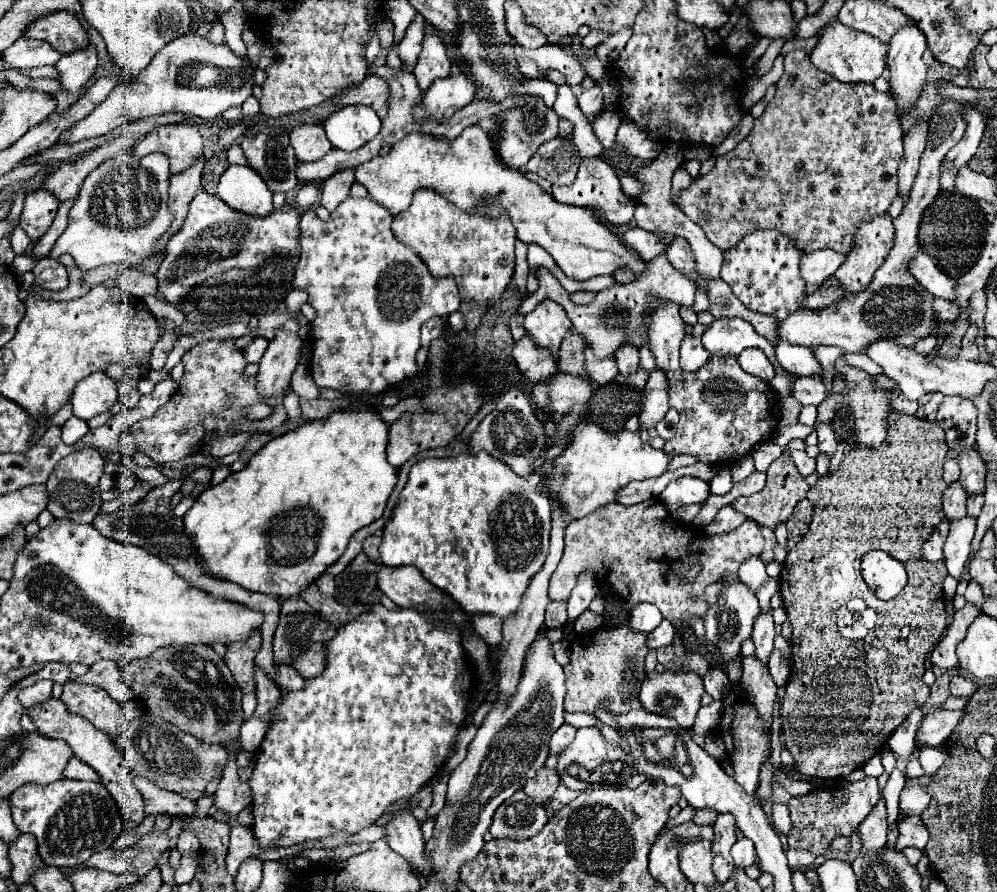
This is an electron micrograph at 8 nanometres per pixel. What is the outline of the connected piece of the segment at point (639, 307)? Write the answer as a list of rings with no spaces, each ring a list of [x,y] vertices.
[[[658,256],[654,260],[650,260],[646,264],[646,272],[640,276],[640,280],[632,282],[632,284],[614,284],[612,288],[606,288],[606,290],[600,290],[594,298],[592,304],[588,306],[574,306],[570,300],[568,300],[568,292],[560,286],[560,282],[546,270],[546,268],[538,268],[538,280],[540,280],[540,288],[538,292],[530,294],[518,308],[518,312],[522,316],[526,316],[528,312],[532,312],[536,308],[538,302],[550,298],[554,302],[558,302],[568,318],[572,320],[574,324],[574,330],[576,332],[582,332],[586,336],[586,340],[590,342],[592,350],[596,356],[600,358],[606,358],[606,356],[612,356],[614,348],[618,348],[618,344],[624,344],[626,338],[628,342],[632,342],[632,338],[638,334],[638,330],[642,328],[642,316],[646,312],[650,312],[658,302],[662,300],[672,300],[676,302],[678,306],[690,306],[692,300],[694,300],[694,288],[696,284],[682,272],[678,272],[666,256]]]

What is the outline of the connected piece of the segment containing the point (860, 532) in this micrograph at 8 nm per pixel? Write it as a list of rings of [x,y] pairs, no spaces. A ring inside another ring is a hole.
[[[892,410],[888,414],[888,436],[886,440],[878,446],[878,448],[866,448],[866,446],[852,446],[850,452],[844,454],[840,466],[836,470],[828,470],[824,476],[818,478],[816,486],[812,486],[806,494],[806,498],[814,504],[812,506],[812,524],[810,530],[806,532],[804,540],[800,540],[786,556],[786,562],[782,566],[780,572],[780,594],[784,600],[784,608],[788,612],[788,620],[792,624],[792,674],[788,678],[786,684],[786,694],[782,698],[782,732],[784,732],[784,742],[786,748],[790,750],[790,754],[794,756],[794,768],[808,776],[808,778],[818,778],[818,780],[828,780],[828,778],[844,778],[850,772],[862,768],[874,754],[882,752],[882,748],[886,746],[888,738],[892,736],[892,732],[904,722],[904,718],[910,714],[910,710],[914,710],[916,706],[922,706],[928,696],[930,696],[930,686],[924,684],[922,676],[926,672],[926,662],[928,656],[932,652],[932,648],[936,648],[936,644],[940,644],[944,632],[946,632],[946,610],[944,610],[944,592],[942,592],[942,580],[948,576],[944,562],[926,562],[924,558],[920,558],[920,550],[922,544],[930,538],[930,534],[934,532],[936,524],[946,520],[946,514],[942,512],[942,492],[946,488],[946,482],[942,478],[942,464],[946,460],[948,454],[948,444],[944,440],[944,432],[940,428],[938,422],[930,422],[926,418],[918,418],[912,414],[902,414]],[[870,550],[884,550],[888,552],[894,560],[900,560],[908,572],[908,584],[904,586],[904,590],[888,602],[878,600],[866,586],[866,582],[862,580],[860,574],[860,560],[866,552]]]

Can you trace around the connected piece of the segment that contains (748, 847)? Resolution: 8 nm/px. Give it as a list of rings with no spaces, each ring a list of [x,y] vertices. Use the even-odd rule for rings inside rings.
[[[738,838],[736,844],[732,846],[732,858],[736,862],[736,866],[740,868],[748,868],[754,864],[756,852],[754,852],[754,844],[748,838]]]

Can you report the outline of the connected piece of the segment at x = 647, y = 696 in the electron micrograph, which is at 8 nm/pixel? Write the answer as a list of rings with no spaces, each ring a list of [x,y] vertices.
[[[650,672],[646,676],[646,680],[642,682],[640,702],[642,702],[644,710],[648,710],[652,714],[660,714],[660,716],[670,716],[682,728],[692,728],[696,712],[700,708],[702,694],[704,694],[702,678],[696,672],[688,672],[688,674],[674,674],[674,672],[658,674],[658,672]]]

